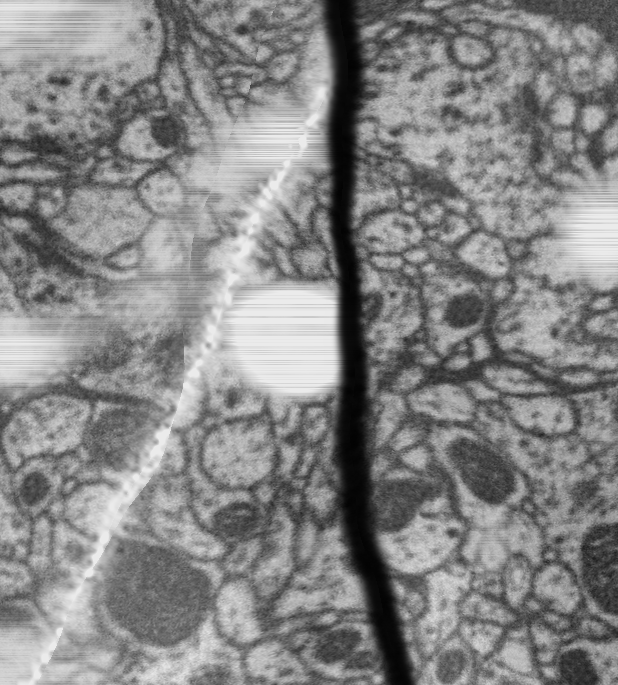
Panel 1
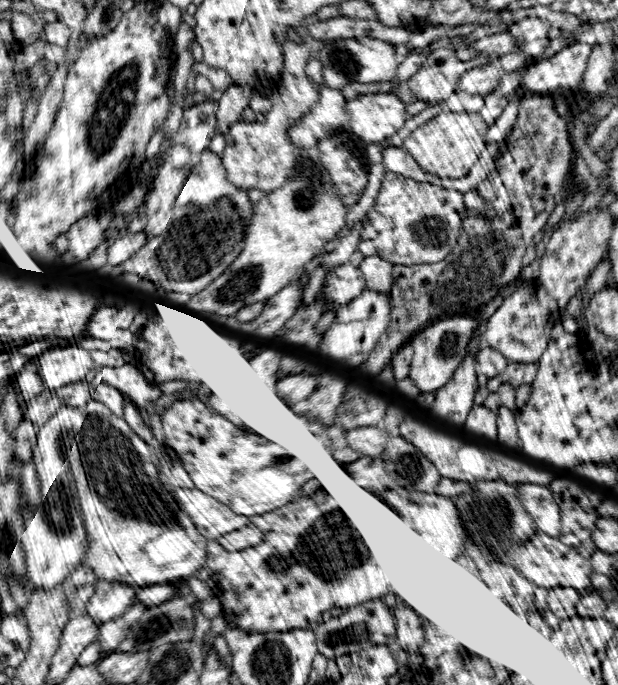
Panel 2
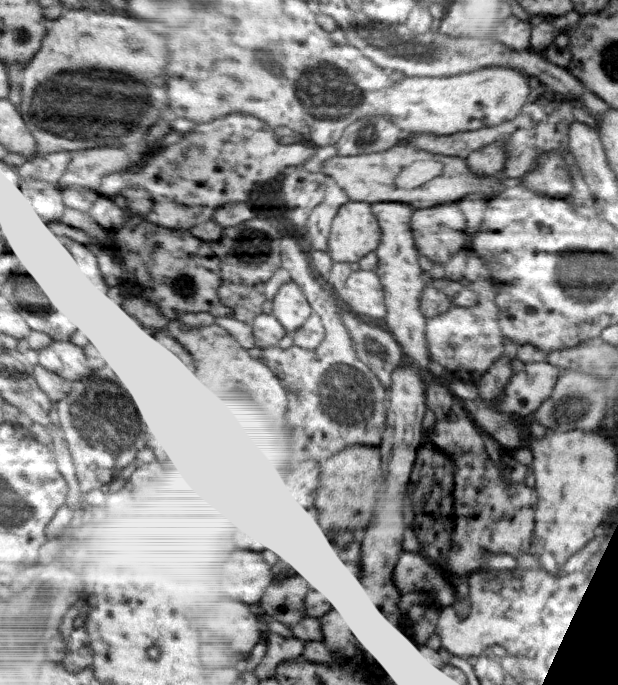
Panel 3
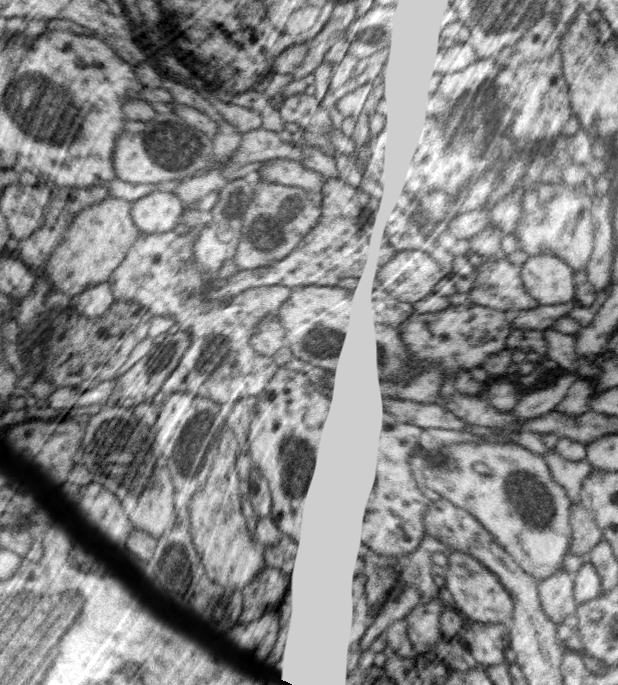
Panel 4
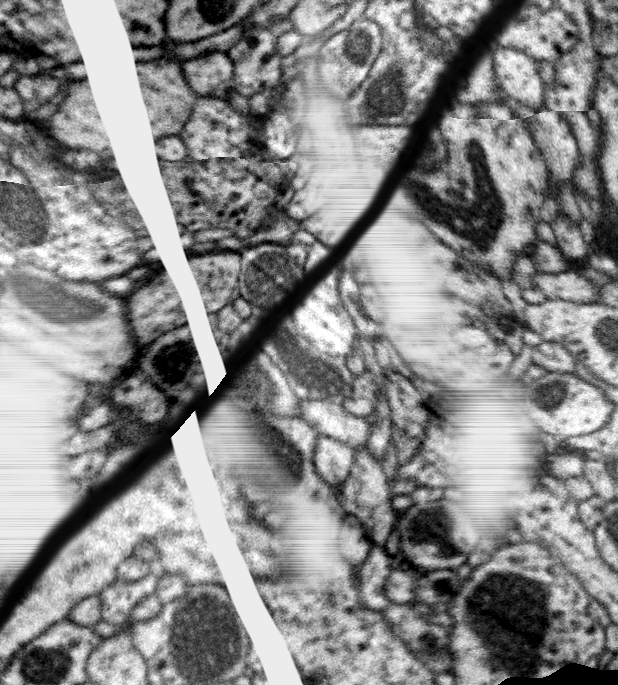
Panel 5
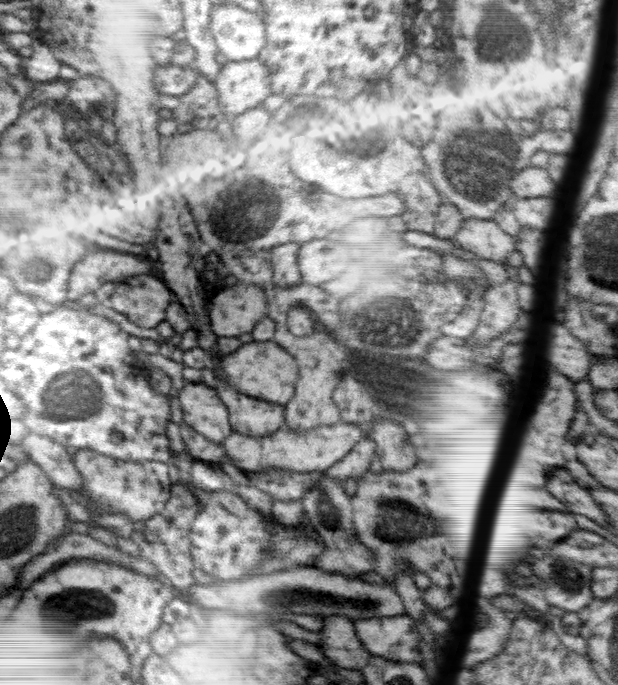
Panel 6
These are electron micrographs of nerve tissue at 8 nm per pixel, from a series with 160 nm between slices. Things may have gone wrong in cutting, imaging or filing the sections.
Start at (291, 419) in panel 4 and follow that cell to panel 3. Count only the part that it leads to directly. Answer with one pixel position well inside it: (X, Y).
(222, 162)

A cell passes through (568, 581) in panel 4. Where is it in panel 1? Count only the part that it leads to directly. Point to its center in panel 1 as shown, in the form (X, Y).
(443, 617)

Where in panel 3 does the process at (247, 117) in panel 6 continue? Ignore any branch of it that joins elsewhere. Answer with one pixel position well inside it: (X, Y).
(300, 485)

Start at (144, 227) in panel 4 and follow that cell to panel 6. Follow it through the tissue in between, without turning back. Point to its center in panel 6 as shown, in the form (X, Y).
(243, 85)

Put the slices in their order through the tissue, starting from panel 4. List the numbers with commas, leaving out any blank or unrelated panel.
4, 5, 1, 2, 3, 6

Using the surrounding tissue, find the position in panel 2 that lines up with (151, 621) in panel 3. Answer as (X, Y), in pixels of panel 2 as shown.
(269, 16)

